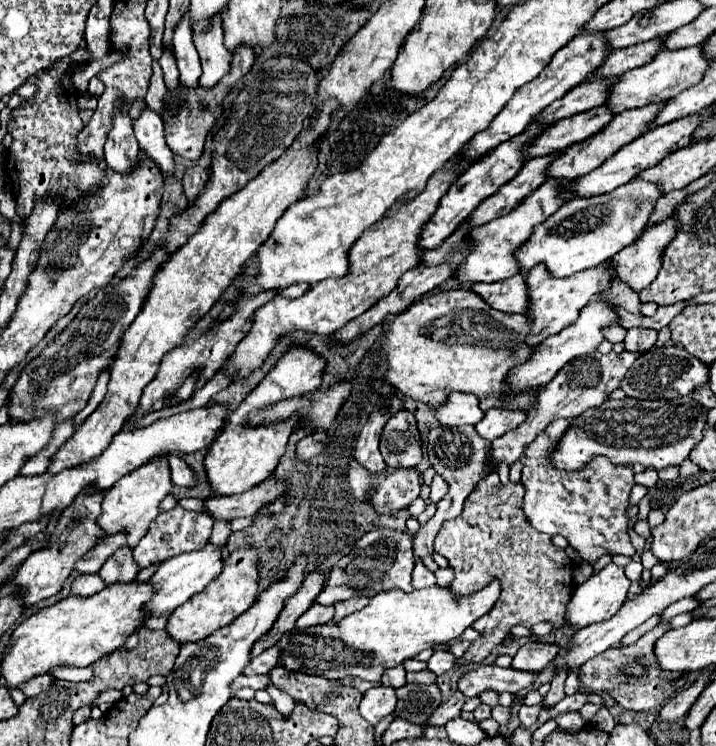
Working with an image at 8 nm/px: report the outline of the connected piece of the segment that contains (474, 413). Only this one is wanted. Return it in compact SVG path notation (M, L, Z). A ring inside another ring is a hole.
M449 394L447 402L437 408L437 418L443 426L459 426L459 424L477 424L483 418L483 410L479 408L479 400L471 394Z

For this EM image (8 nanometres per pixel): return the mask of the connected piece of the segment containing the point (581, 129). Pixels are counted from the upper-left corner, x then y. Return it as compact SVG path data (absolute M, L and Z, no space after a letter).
M605 104L575 114L569 120L559 120L559 124L547 128L547 132L543 132L543 136L539 136L535 144L527 148L527 158L537 158L557 150L565 150L567 146L577 144L579 140L587 140L587 136L595 136L595 132L601 132L615 118L615 114L609 110L611 108L607 108Z

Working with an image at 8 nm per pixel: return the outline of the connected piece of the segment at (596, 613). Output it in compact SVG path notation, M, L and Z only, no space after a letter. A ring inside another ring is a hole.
M613 562L607 564L603 570L595 572L587 582L583 582L575 588L575 592L567 604L569 624L573 624L575 628L585 628L593 622L601 622L601 620L611 618L621 608L621 604L625 602L629 586L631 586L631 580L625 576L625 568L615 566Z

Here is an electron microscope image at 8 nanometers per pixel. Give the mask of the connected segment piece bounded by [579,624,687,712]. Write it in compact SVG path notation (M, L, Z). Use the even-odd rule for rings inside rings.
M657 624L651 632L647 632L645 636L641 636L635 644L631 646L615 646L609 648L607 652L587 660L587 664L583 664L579 668L579 678L581 678L581 686L583 692L607 692L611 694L619 706L627 708L627 710L655 710L657 706L661 706L665 700L673 698L685 684L685 674L681 672L663 672L657 668L657 660L653 656L653 644L659 636L663 636L669 630L669 624ZM631 664L641 664L645 674L643 676L627 676L627 666Z

